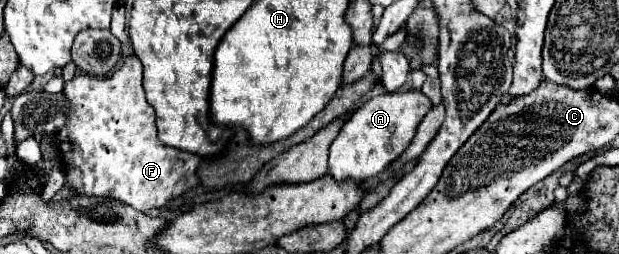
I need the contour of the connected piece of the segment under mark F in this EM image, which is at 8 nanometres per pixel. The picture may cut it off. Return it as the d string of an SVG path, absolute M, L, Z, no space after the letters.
M134 54L126 56L122 66L110 76L74 76L70 82L64 84L62 94L68 100L68 112L66 124L54 134L54 142L62 156L62 168L66 172L64 186L74 190L78 196L100 194L102 198L120 200L136 210L152 210L200 186L196 174L200 158L188 152L178 152L160 142L156 134L156 114L146 102L142 90L142 62Z

